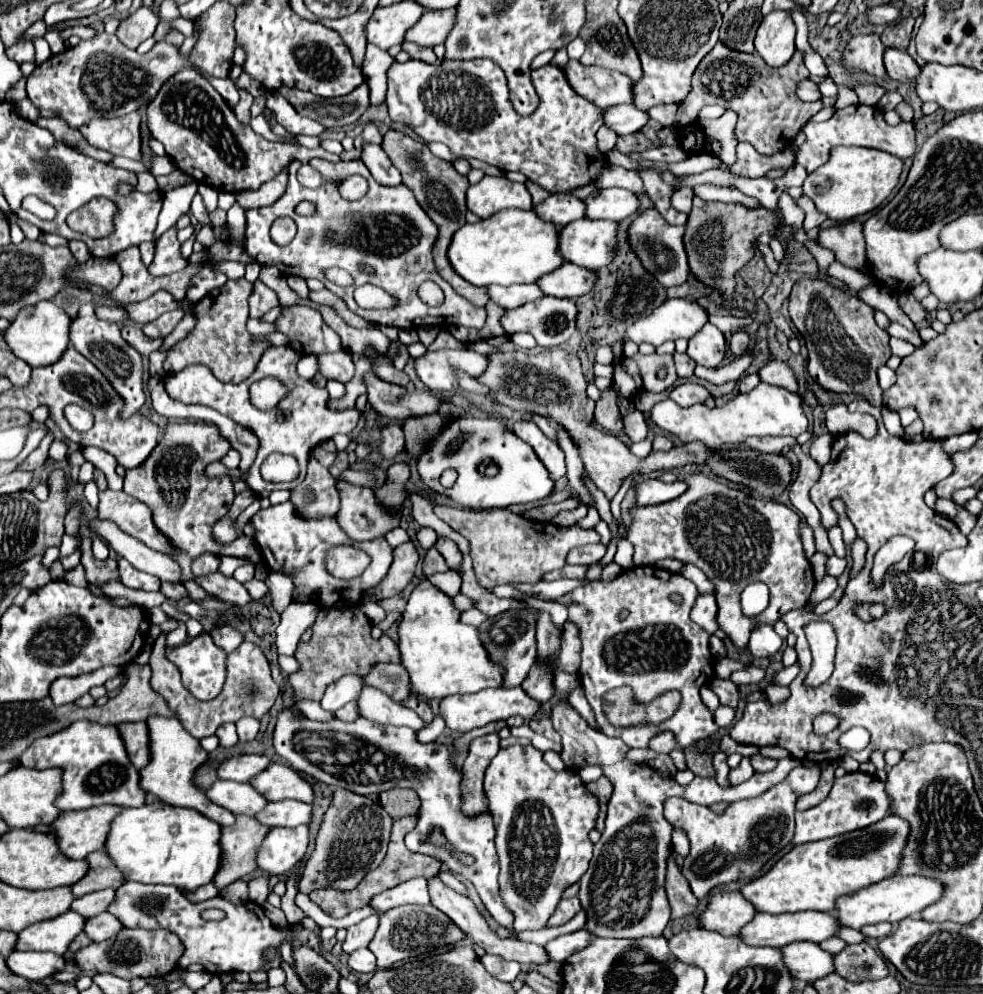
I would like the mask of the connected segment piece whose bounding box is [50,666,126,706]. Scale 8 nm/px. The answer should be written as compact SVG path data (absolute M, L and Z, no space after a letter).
M102 666L102 668L98 668L98 670L90 672L90 674L84 674L84 676L58 678L56 682L52 682L50 698L54 700L56 706L72 704L72 702L76 702L80 696L84 696L90 688L102 686L106 680L124 674L124 670L126 670L126 666Z

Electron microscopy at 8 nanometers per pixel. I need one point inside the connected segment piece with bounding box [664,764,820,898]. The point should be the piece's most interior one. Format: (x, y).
(735, 844)

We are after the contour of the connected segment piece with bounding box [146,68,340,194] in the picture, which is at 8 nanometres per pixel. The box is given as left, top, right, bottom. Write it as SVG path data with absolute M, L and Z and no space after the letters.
M182 68L168 78L158 96L148 104L146 114L152 136L164 144L164 150L176 168L196 182L214 186L222 192L236 194L240 190L256 190L260 184L250 184L250 180L260 178L268 182L288 168L290 160L308 162L314 156L330 162L340 160L340 156L328 154L322 148L310 150L292 142L270 142L254 134L254 130L236 118L224 98L194 68Z

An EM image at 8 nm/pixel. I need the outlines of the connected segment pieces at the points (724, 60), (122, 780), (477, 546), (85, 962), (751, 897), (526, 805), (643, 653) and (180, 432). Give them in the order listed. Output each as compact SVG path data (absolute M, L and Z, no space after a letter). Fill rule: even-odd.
M718 42L714 50L700 62L692 78L692 92L678 108L676 128L696 122L698 110L706 104L720 104L732 108L738 114L736 138L748 140L758 154L772 156L790 146L804 124L822 110L822 102L802 102L796 98L796 84L806 80L810 72L802 62L802 54L796 52L792 62L782 68L770 68L758 54L736 54ZM788 138L788 142L784 142Z
M88 720L74 722L60 734L52 734L48 738L38 738L36 742L32 742L32 746L20 756L20 762L28 768L62 770L62 794L54 802L60 810L86 810L102 804L132 808L146 802L146 794L138 786L138 770L128 762L116 726L102 726Z
M434 506L434 514L470 542L474 570L484 588L494 588L500 584L538 584L544 574L566 564L566 554L570 548L600 542L598 532L592 528L586 530L578 524L568 528L548 522L536 524L508 510L494 510L486 514L454 506Z
M124 928L110 940L100 944L90 944L74 952L74 966L82 972L108 972L118 978L162 978L178 968L178 960L184 954L184 944L180 938L168 930L142 930L142 928Z
M886 816L882 822L868 828L848 832L846 838L834 836L800 844L784 854L764 876L744 884L740 892L756 912L782 914L780 910L814 910L834 913L838 896L852 894L894 874L900 862L900 850L904 848L904 838L908 838L908 824L902 818Z
M514 744L514 746L508 746L508 748L502 748L498 754L494 756L494 760L490 762L490 766L486 768L483 781L484 793L488 798L488 810L494 818L494 826L496 826L496 848L498 848L498 856L500 856L500 894L504 898L504 902L508 904L508 908L514 912L516 920L514 920L514 928L518 932L524 932L524 930L544 930L548 928L548 920L550 916L556 912L560 900L562 900L562 892L580 880L580 876L586 872L588 868L588 862L592 858L592 842L588 840L588 832L596 826L596 818L598 818L598 802L596 802L596 796L592 796L576 770L562 770L562 772L554 772L544 760L542 760L542 752L536 750L532 744L530 746L520 746L520 744Z
M636 566L610 582L590 582L556 598L558 604L568 608L568 620L578 628L582 640L580 682L604 734L622 738L630 748L648 748L652 734L672 730L680 748L686 750L720 732L712 712L704 706L698 694L698 690L712 680L714 662L708 650L710 634L690 620L690 608L696 598L698 588L694 582L686 580L682 574L672 574L656 566ZM672 592L682 594L684 602L680 606L668 598ZM624 610L628 616L622 618ZM620 686L630 686L634 690L634 702L642 706L668 690L680 692L682 704L676 714L664 720L658 728L654 724L614 726L604 714L602 696Z
M176 422L170 424L160 436L152 458L148 458L144 466L128 470L124 476L124 492L144 502L152 510L152 520L156 528L178 550L172 560L178 562L182 568L180 582L188 582L194 578L190 566L198 556L206 552L220 554L220 546L212 540L212 524L230 510L234 490L230 478L204 478L204 468L214 462L214 458L222 460L222 456L226 456L230 448L230 442L220 434L218 426L214 424Z

